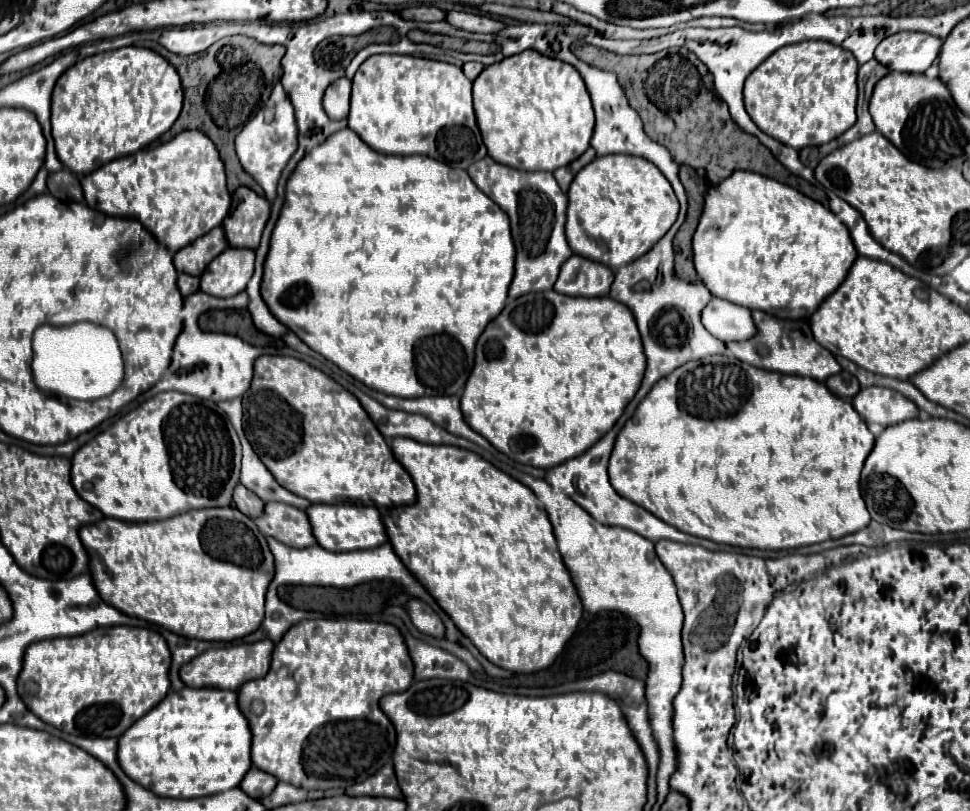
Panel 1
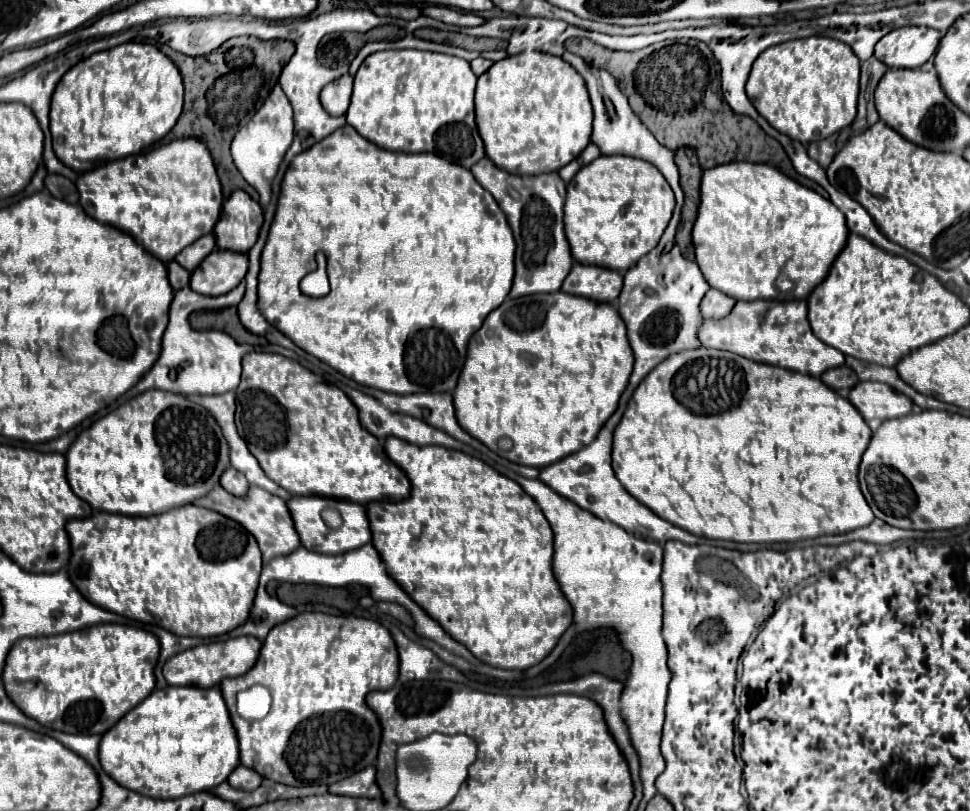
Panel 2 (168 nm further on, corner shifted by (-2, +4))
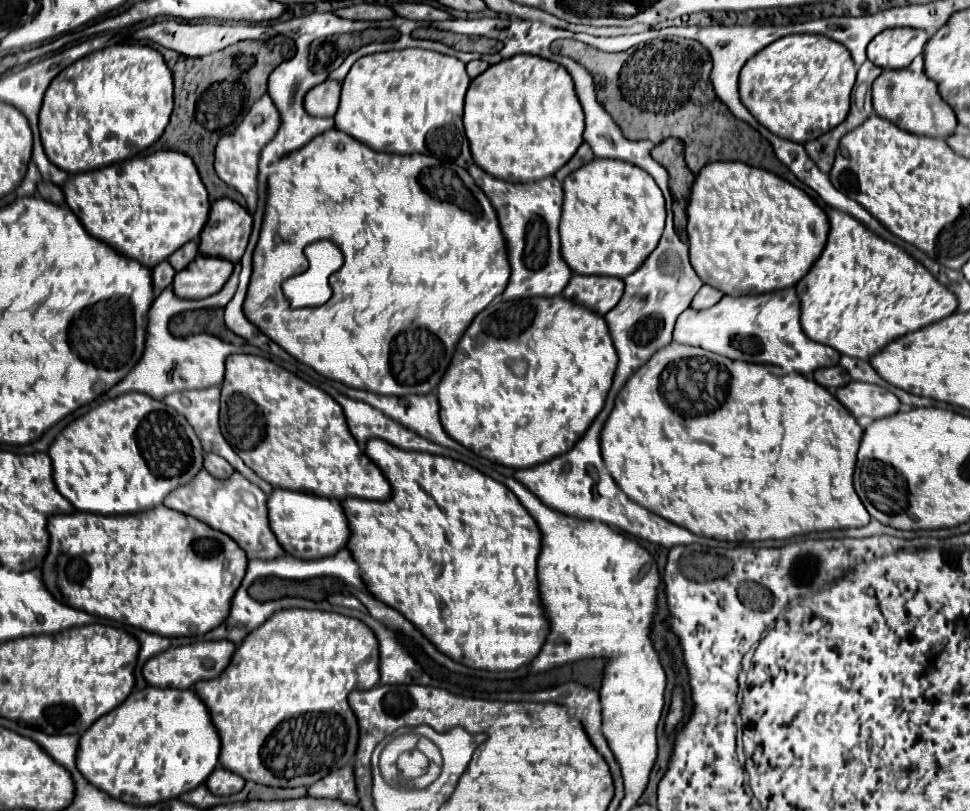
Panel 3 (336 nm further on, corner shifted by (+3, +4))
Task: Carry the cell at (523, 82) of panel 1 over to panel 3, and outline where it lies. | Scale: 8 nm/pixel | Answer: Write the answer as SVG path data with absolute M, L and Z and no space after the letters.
M516 54L470 82L464 130L472 158L484 172L508 182L534 182L560 170L582 144L582 106L566 68L532 54Z

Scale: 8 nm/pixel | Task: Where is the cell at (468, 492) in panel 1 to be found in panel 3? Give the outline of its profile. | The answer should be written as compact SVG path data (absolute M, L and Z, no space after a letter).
M378 438L368 440L364 454L382 470L382 474L388 478L388 482L392 486L392 498L390 500L374 501L359 498L342 500L342 510L346 514L348 528L350 528L350 540L348 540L346 548L350 550L350 554L354 554L354 562L358 564L358 568L362 572L362 580L364 580L368 592L376 600L380 600L386 606L400 612L408 622L412 622L414 628L420 630L422 636L436 650L440 650L442 654L446 654L454 662L460 662L468 668L496 670L498 672L498 670L518 670L520 666L532 662L532 658L540 652L544 638L548 634L548 620L546 620L544 610L540 606L538 578L536 578L536 560L538 560L538 552L540 552L540 530L538 530L534 518L518 502L518 498L504 484L500 484L500 482L480 474L472 466L468 466L464 462L456 462L452 458L432 456L432 454L426 454L426 452L400 450L396 446L390 446L384 440L378 440Z

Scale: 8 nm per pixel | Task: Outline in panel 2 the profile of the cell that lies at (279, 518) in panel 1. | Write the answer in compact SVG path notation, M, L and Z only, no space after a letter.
M217 486L205 498L195 500L195 504L215 510L223 516L231 516L231 520L243 524L243 528L249 530L257 538L259 548L263 552L263 562L269 562L271 558L281 556L281 554L289 554L301 546L301 540L299 540L299 534L295 532L295 524L291 520L291 512L287 508L287 502L281 500L279 496L263 492L257 486L251 486L249 494L245 498L235 498L227 490L223 490L221 486Z

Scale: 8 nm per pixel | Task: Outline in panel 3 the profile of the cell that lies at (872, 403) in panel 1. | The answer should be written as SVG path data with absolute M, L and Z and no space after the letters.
M848 382L836 390L836 398L854 418L868 416L878 420L896 414L900 408L900 400L892 392L866 382Z

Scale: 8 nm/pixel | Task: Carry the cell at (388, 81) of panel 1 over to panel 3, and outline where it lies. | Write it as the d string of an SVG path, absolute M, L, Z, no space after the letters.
M406 48L392 50L382 54L370 54L354 62L350 72L342 82L340 106L334 114L334 126L342 132L348 132L358 142L378 150L378 152L396 152L396 154L430 154L440 160L452 160L454 164L468 168L472 164L472 154L468 150L468 140L462 126L462 108L464 94L468 90L470 78L466 74L466 64L454 56L438 54L432 50Z

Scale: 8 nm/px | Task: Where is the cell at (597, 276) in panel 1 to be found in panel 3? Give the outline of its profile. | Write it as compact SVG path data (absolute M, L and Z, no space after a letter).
M574 274L568 286L564 288L562 296L580 306L586 306L598 316L604 316L620 302L622 292L624 292L624 282L620 278Z

